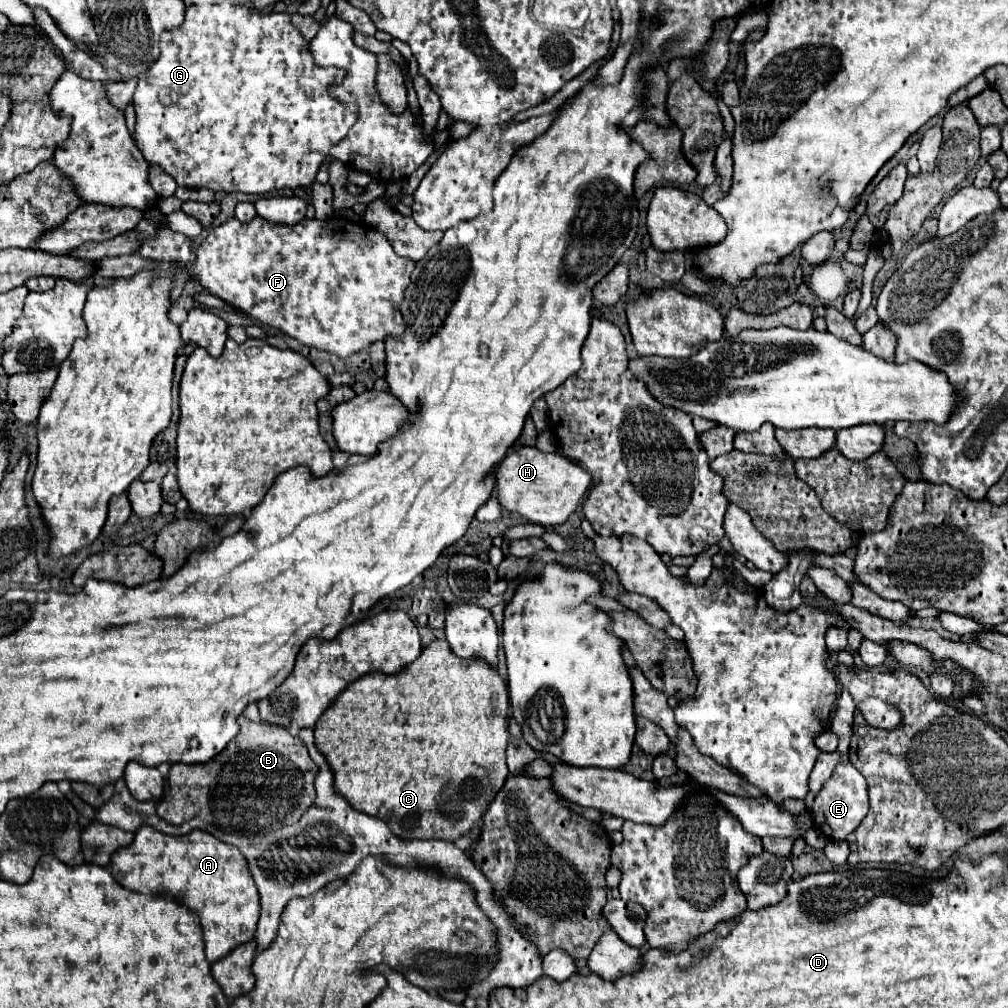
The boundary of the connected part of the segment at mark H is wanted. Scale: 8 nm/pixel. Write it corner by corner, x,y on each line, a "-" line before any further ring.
519,447
511,451
495,471
501,507
515,511
539,525
559,525
579,507
593,479
591,473
569,461
561,453
545,453
537,447

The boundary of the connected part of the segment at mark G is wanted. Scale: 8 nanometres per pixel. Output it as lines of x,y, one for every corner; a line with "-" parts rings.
189,5
185,13
185,21
181,27
173,31
165,31
161,35
159,43
161,55
159,59
145,71
145,75
139,77
137,89
135,89
135,113
137,113
137,123
135,123
135,141
139,151
143,153
145,161
149,165
159,165
163,167
165,173
169,173
179,187
189,187
189,189
211,189
217,193
231,193
231,191
241,191
241,193
255,193
255,195
265,195
269,191
277,189
297,189
297,187
309,187
311,181
315,179
319,165
323,163
325,155
329,149
339,143
347,131
353,127
357,115
349,109
345,109
339,101
335,101
327,93
327,85
339,83
343,79
343,71
337,67
317,67
313,63
313,57
309,53
309,43
301,37
301,33
291,25
291,17
287,13
269,13
269,15
259,15
251,13
245,7
233,7
233,5

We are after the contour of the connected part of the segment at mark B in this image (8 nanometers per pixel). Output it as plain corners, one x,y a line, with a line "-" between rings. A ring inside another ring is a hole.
243,715
237,719
241,731
209,763
171,765
169,791
157,805
157,815
167,823
181,825
199,817
231,835
267,835
285,825
295,825
315,799
317,765
309,759
305,743
285,727
265,721
253,723

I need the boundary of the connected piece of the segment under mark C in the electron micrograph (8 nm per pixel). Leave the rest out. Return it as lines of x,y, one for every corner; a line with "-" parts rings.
435,639
427,647
423,647
417,661
409,663
409,667
401,669
397,675
385,675
379,671
373,671
369,675
363,675
355,683
351,683
339,699
321,715
321,719
315,725
315,741
317,747
327,757
333,773
335,773
335,789
341,793
355,809
375,815
389,823
393,833
397,833
403,839
445,839
445,841
457,841
465,833
469,833
475,825
481,823
481,817
485,815
489,803
495,799
499,789
503,787
509,769
505,763
505,751
509,743
509,693
505,679
497,673
497,669
489,667
487,663
481,663
481,659
457,659
453,651
449,651
449,643
445,639

